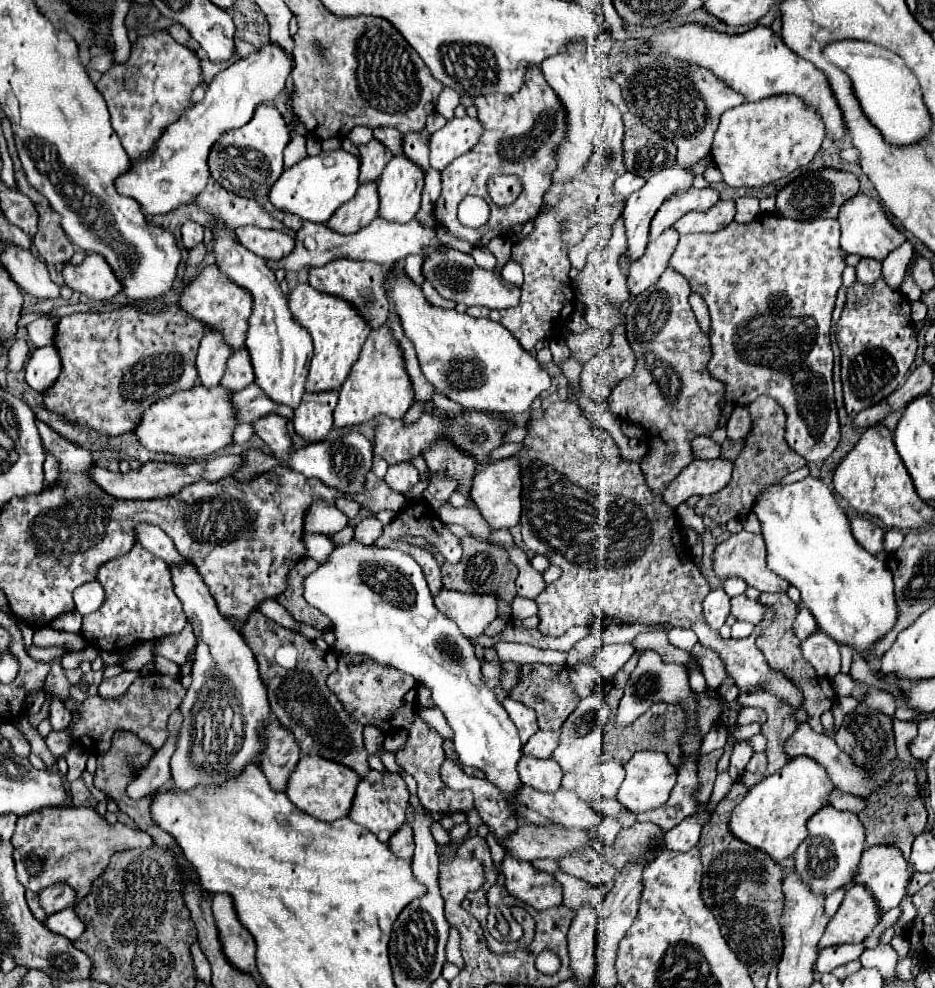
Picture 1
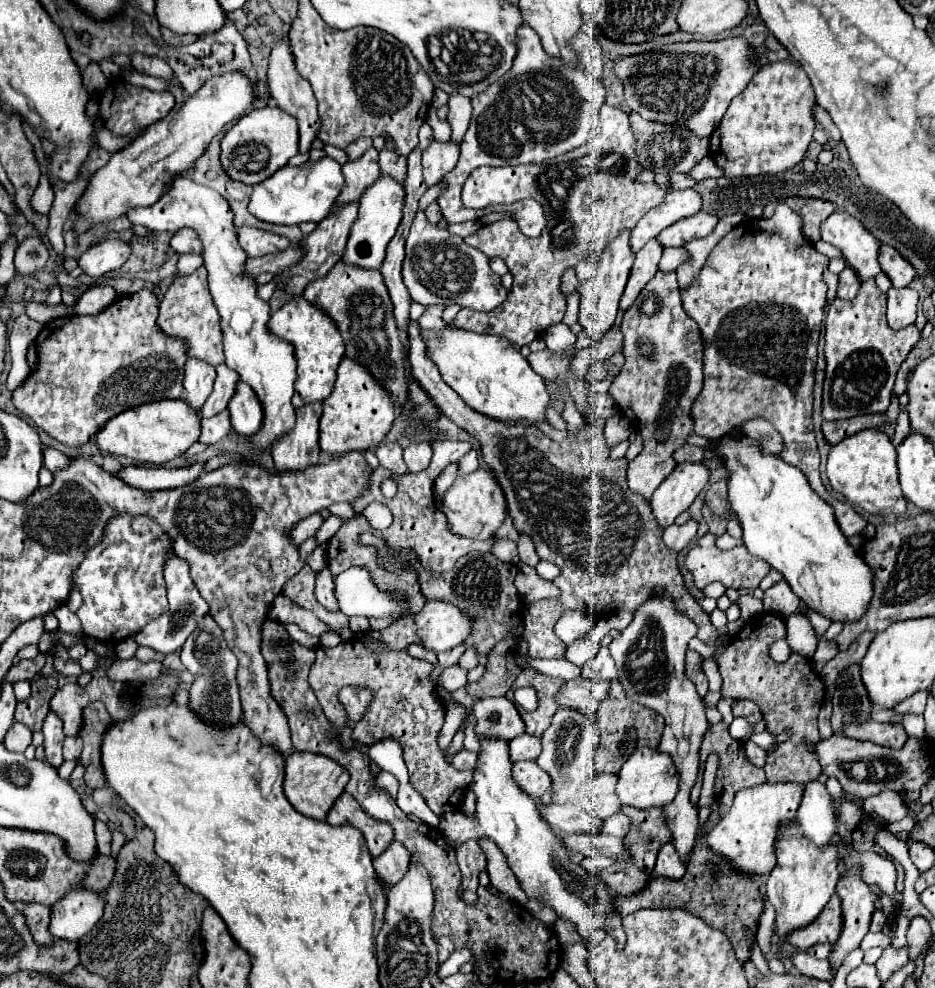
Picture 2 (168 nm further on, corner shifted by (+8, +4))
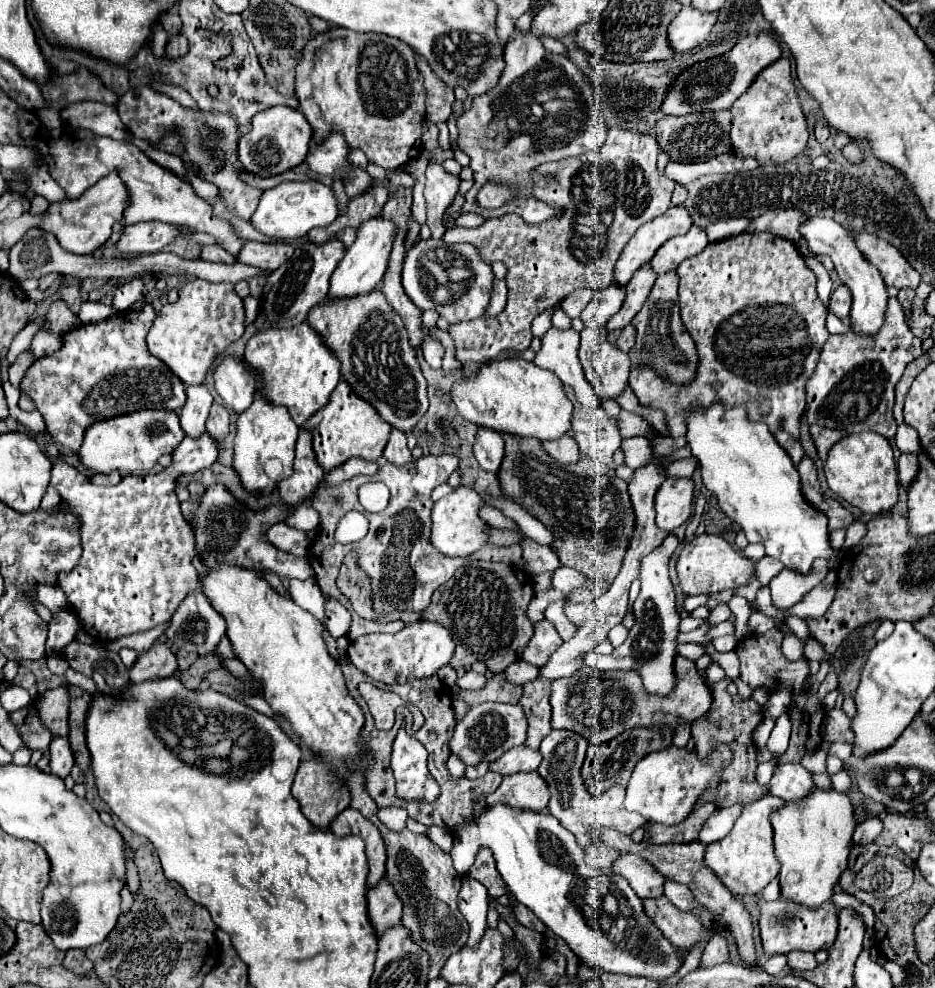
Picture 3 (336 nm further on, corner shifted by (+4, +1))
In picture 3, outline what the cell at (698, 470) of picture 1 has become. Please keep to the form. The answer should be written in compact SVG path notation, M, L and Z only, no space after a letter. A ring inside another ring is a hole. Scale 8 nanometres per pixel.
M668 477L656 495L656 525L674 531L692 515L694 481L690 477Z

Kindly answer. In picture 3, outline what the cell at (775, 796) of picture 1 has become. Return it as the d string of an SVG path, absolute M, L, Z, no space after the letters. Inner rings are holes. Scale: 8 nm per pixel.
M766 795L754 803L744 805L732 831L724 839L710 843L706 847L706 855L704 855L706 865L722 879L722 883L730 891L734 891L734 895L760 893L778 875L778 863L774 859L774 845L772 845L770 813L778 811L784 805L786 801L776 795Z

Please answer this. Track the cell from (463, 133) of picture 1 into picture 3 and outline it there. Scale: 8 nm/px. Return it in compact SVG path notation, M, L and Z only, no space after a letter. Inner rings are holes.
M430 161L426 169L426 209L428 209L428 227L432 231L434 239L442 239L446 229L442 225L442 213L444 209L454 201L456 191L460 185L460 177L448 173L442 165Z

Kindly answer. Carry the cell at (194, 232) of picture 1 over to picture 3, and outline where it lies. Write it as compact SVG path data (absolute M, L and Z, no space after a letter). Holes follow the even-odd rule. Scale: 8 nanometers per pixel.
M204 245L200 251L200 257L204 261L216 261L216 263L234 263L236 257L226 255L226 251L222 251L218 245Z

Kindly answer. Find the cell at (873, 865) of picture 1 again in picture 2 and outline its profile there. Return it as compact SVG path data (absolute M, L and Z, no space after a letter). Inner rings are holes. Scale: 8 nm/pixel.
M860 868L846 870L846 876L838 882L836 894L842 900L842 936L834 942L832 954L830 954L830 968L834 972L840 968L844 958L856 950L862 942L862 938L868 932L870 918L874 912L874 896L866 882L860 880Z

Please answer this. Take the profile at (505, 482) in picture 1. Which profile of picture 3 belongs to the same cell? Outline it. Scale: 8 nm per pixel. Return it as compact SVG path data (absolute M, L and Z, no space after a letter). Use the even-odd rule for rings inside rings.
M456 487L450 495L442 497L432 509L432 541L438 551L450 557L466 557L484 547L490 539L490 527L480 517L482 497L472 487Z

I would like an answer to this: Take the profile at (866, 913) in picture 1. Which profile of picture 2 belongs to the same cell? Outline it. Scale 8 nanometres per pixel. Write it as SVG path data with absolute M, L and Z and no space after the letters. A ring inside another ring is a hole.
M834 894L826 908L818 914L818 920L814 924L808 924L806 928L798 928L798 932L790 932L786 936L786 942L796 946L798 950L808 950L814 944L830 942L834 944L842 930L842 912L840 912L840 898Z

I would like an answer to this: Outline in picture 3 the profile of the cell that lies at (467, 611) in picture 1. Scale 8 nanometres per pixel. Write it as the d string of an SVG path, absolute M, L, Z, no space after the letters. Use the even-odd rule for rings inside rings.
M418 619L394 635L388 633L362 635L350 643L346 655L350 655L350 661L360 671L370 675L374 681L390 685L390 683L404 683L406 679L412 677L422 679L434 675L440 667L444 667L452 659L454 649L456 649L454 637L444 625L440 625L438 621Z

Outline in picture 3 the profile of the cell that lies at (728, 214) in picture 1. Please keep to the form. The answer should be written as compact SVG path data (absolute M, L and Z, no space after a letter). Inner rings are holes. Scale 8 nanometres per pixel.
M692 225L690 231L682 237L668 239L652 257L652 267L656 273L666 273L670 269L676 269L684 259L698 255L708 245L706 231Z

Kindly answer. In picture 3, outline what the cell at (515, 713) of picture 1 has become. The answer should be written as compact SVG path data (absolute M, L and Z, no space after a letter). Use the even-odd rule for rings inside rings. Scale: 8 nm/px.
M480 703L474 705L466 717L456 725L454 729L454 737L450 741L450 749L452 753L456 753L458 757L462 757L468 765L480 763L480 761L496 761L498 757L502 757L508 749L518 747L526 741L526 717L522 707L516 703Z

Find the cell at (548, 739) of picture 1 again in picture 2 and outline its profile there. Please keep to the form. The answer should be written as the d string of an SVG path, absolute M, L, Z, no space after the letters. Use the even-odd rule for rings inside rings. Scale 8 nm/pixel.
M522 734L516 736L514 740L510 740L510 760L512 762L520 762L520 760L536 760L540 756L540 738L530 736L530 734Z

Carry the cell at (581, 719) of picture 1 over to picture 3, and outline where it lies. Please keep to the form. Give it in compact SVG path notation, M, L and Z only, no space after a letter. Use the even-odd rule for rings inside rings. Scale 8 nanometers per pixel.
M552 729L550 735L546 735L540 745L540 753L544 759L538 767L538 773L548 783L551 794L548 809L564 827L570 827L574 823L586 825L586 819L594 815L594 799L588 799L590 793L580 773L582 763L586 759L586 749L588 749L588 741L582 735L574 731L566 731L566 729Z

